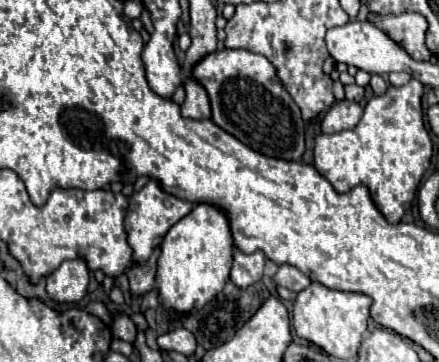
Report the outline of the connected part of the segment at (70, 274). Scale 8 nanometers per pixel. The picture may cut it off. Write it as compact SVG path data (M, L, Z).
M82 259L64 261L46 279L46 293L56 303L78 303L86 295L88 281L88 267Z

